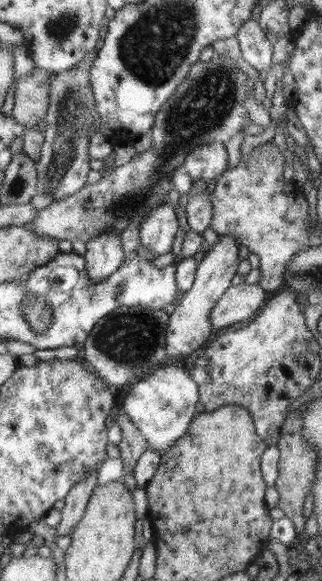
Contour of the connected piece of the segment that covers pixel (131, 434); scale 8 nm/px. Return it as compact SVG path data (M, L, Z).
M121 409L118 416L115 417L116 422L119 423L122 432L122 439L118 447L121 461L124 463L124 472L126 475L134 472L136 463L142 453L149 448L147 439L140 433L140 430L132 423L132 420L126 415L126 412Z

